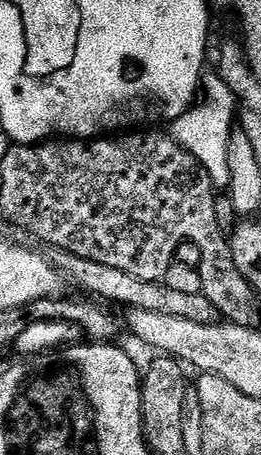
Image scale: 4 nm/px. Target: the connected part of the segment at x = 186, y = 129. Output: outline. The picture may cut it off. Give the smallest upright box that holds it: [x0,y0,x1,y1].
[168,78,236,189]

